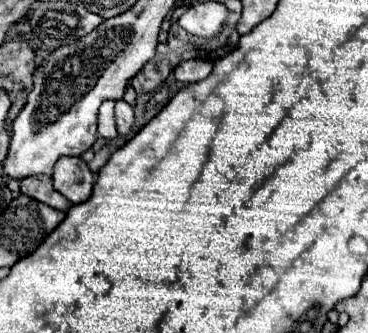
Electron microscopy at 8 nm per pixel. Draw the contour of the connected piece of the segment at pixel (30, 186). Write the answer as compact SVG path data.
M26 176L20 182L20 192L38 200L38 202L48 204L56 210L68 210L70 208L70 202L60 192L54 190L50 176Z

